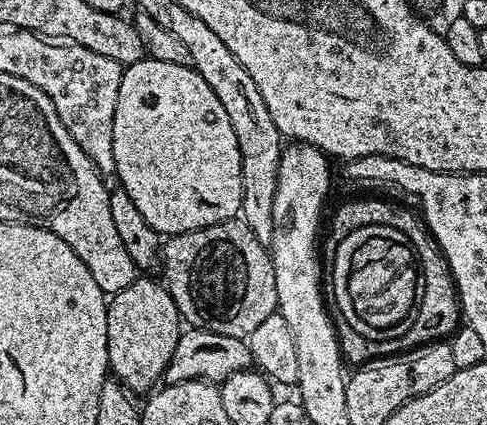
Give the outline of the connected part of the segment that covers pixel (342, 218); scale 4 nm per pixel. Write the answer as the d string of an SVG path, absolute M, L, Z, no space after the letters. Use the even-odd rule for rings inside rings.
M353 199L350 203L339 204L333 220L330 223L328 220L327 231L329 227L330 233L333 234L332 242L334 244L341 243L343 237L347 237L355 229L363 229L367 225L387 225L391 229L399 229L399 233L403 233L411 241L413 251L417 254L417 265L421 269L422 276L443 275L445 278L439 280L438 283L426 282L424 284L420 297L425 306L422 306L420 313L415 317L415 325L411 325L411 329L406 335L395 337L392 341L368 339L363 337L363 333L355 333L355 329L351 329L351 325L347 325L347 317L343 317L341 310L336 305L330 306L328 308L329 320L333 323L341 357L346 364L360 365L370 363L372 359L383 359L387 355L402 355L410 347L419 347L426 341L444 340L454 330L453 311L445 303L456 304L459 296L457 284L453 282L452 278L445 277L449 275L449 258L441 251L440 245L430 233L429 226L423 222L422 216L416 210L414 211L409 207L404 207L401 203L392 203L389 199ZM429 303L433 304L429 307Z

